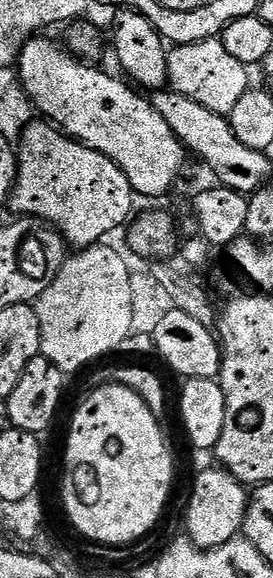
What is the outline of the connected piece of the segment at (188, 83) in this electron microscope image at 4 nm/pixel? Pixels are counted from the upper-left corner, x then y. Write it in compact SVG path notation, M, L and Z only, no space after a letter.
M220 39L176 45L168 55L168 82L171 88L215 113L227 115L234 111L238 99L242 99L250 88L248 73L249 66L239 61Z

